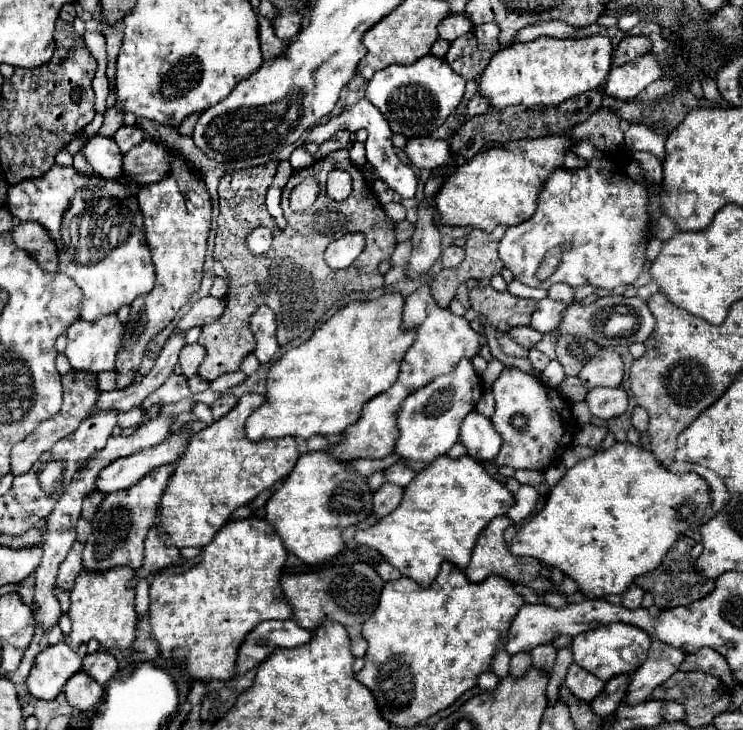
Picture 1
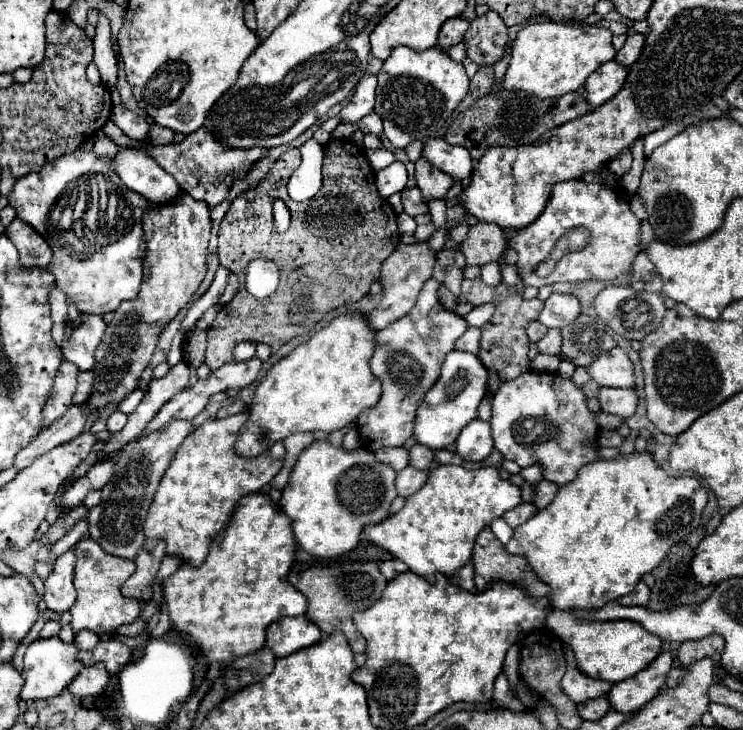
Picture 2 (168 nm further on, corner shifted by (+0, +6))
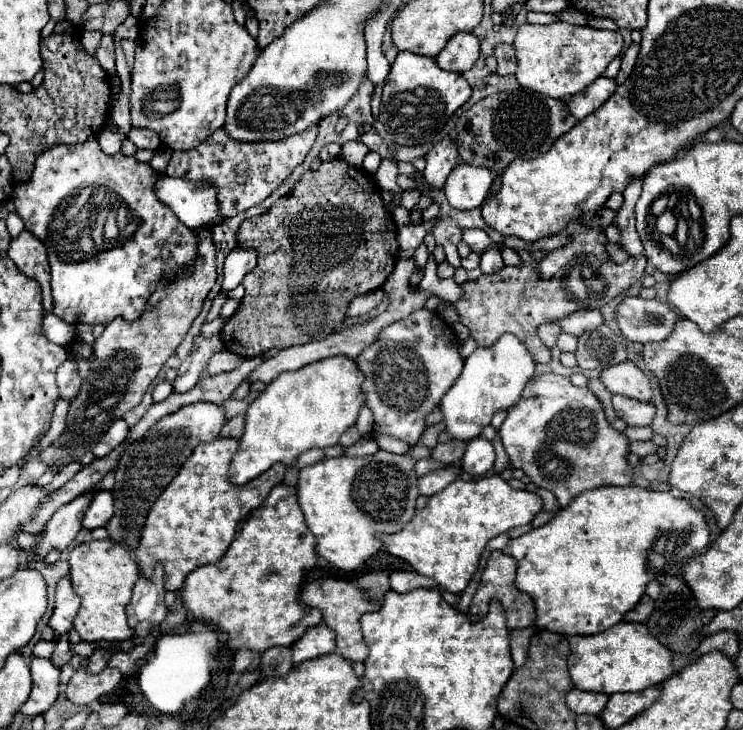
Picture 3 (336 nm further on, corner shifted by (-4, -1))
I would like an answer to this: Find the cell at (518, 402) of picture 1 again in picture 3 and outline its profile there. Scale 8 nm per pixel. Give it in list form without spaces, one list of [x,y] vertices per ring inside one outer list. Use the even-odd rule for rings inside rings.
[[[547,373],[541,377],[535,377],[527,391],[523,393],[521,401],[507,411],[507,419],[503,421],[499,429],[503,447],[511,459],[511,463],[525,471],[525,475],[541,489],[551,491],[561,507],[567,507],[577,495],[589,489],[605,487],[605,485],[629,485],[633,483],[633,467],[627,463],[629,439],[615,431],[607,419],[601,401],[587,389],[587,387],[575,387],[567,377]]]

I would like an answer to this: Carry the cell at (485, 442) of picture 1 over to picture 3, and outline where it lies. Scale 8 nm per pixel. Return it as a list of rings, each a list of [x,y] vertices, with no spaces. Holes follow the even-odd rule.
[[[477,437],[467,443],[467,449],[465,449],[465,455],[461,461],[461,467],[465,473],[469,473],[469,475],[489,473],[493,469],[493,463],[495,463],[495,449],[493,449],[491,441]]]

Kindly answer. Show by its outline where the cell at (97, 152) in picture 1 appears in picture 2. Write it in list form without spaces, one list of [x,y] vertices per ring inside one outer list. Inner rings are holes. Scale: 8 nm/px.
[[[119,148],[111,158],[111,168],[127,188],[139,192],[149,202],[157,204],[157,200],[169,200],[169,196],[181,192],[173,176],[159,168],[155,160],[149,160],[139,148]]]

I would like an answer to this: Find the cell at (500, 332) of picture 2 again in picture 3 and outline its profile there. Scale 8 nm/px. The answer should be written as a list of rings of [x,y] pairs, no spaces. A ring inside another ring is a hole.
[[[577,255],[573,257],[561,271],[557,271],[551,279],[543,279],[537,267],[523,261],[521,265],[503,267],[495,275],[481,275],[477,281],[465,283],[463,299],[455,305],[459,319],[465,327],[469,327],[471,337],[481,347],[493,345],[501,335],[513,333],[517,335],[525,347],[531,351],[535,363],[549,363],[551,349],[543,345],[537,335],[537,327],[543,323],[559,321],[581,309],[601,309],[617,295],[625,293],[635,281],[643,277],[647,259],[629,257],[625,263],[615,263],[609,259],[597,259],[595,255]]]

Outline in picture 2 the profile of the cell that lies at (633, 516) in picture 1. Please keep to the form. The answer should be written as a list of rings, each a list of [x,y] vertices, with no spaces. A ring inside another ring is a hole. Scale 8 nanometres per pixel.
[[[649,452],[617,454],[617,456],[611,458],[611,460],[595,460],[595,462],[589,462],[589,464],[585,464],[585,466],[577,472],[575,478],[577,478],[577,480],[571,480],[569,484],[565,484],[565,486],[559,488],[557,496],[553,498],[553,502],[551,502],[547,508],[539,510],[539,512],[537,512],[535,516],[531,516],[525,524],[521,524],[519,528],[515,528],[511,540],[509,540],[507,546],[505,546],[507,552],[511,552],[511,554],[525,554],[525,556],[527,556],[527,560],[529,560],[531,568],[537,572],[537,576],[539,576],[541,580],[545,580],[545,582],[551,586],[549,598],[551,598],[551,604],[553,604],[555,608],[559,608],[559,610],[571,610],[571,608],[581,608],[581,610],[587,610],[587,608],[601,608],[601,606],[605,606],[607,602],[617,600],[619,596],[625,596],[625,594],[629,594],[629,592],[633,592],[633,590],[635,590],[635,584],[641,580],[641,576],[647,574],[647,572],[651,572],[651,570],[665,558],[667,550],[669,550],[673,544],[681,542],[687,534],[691,534],[693,530],[699,528],[701,514],[703,514],[705,504],[707,504],[707,492],[705,492],[705,488],[701,486],[701,482],[699,482],[697,478],[693,478],[693,476],[679,476],[679,478],[669,476],[667,472],[663,472],[663,470],[659,468],[659,464],[653,460],[653,456],[651,456]]]

